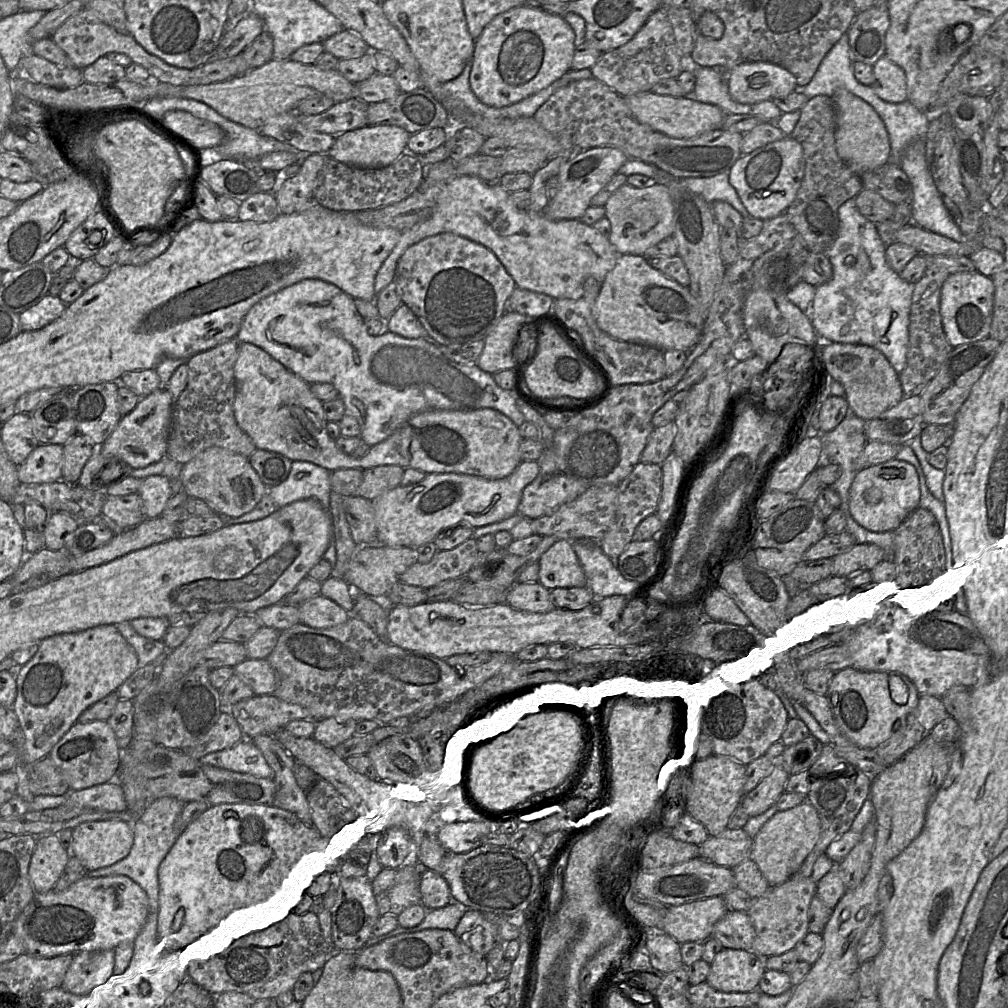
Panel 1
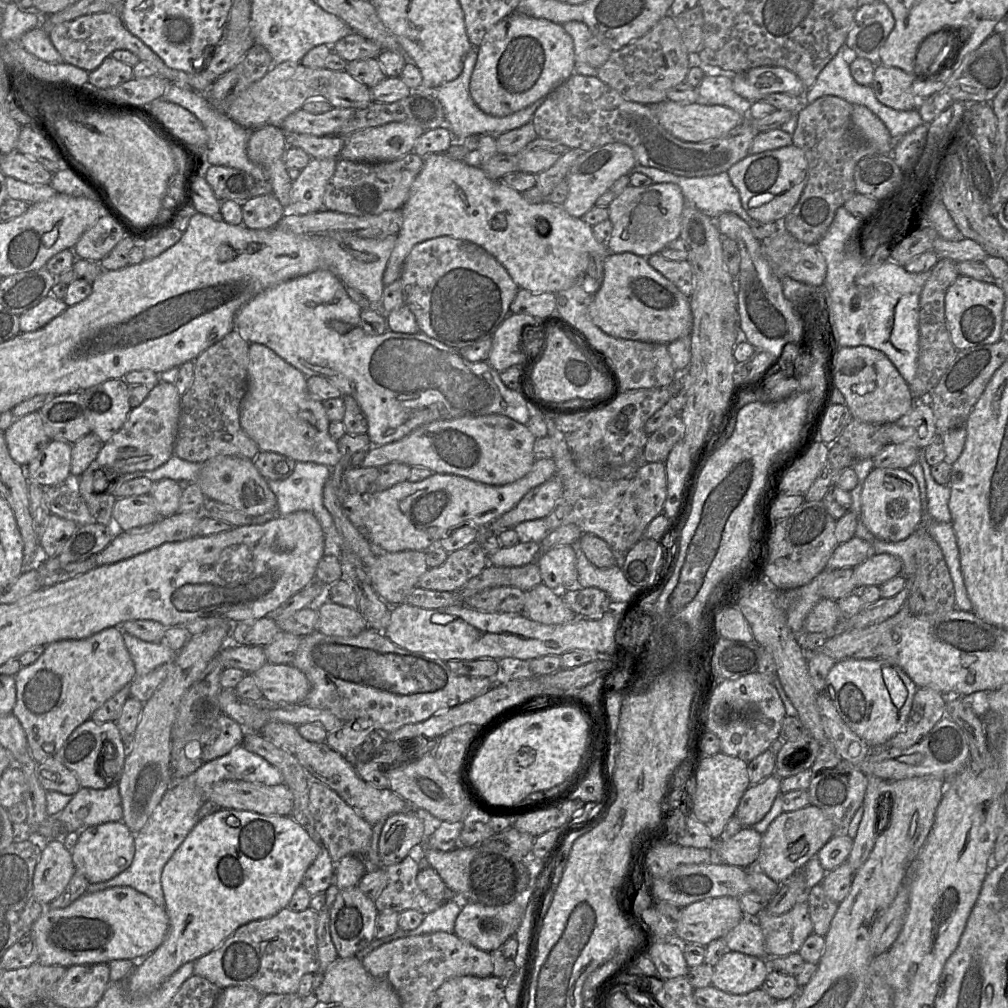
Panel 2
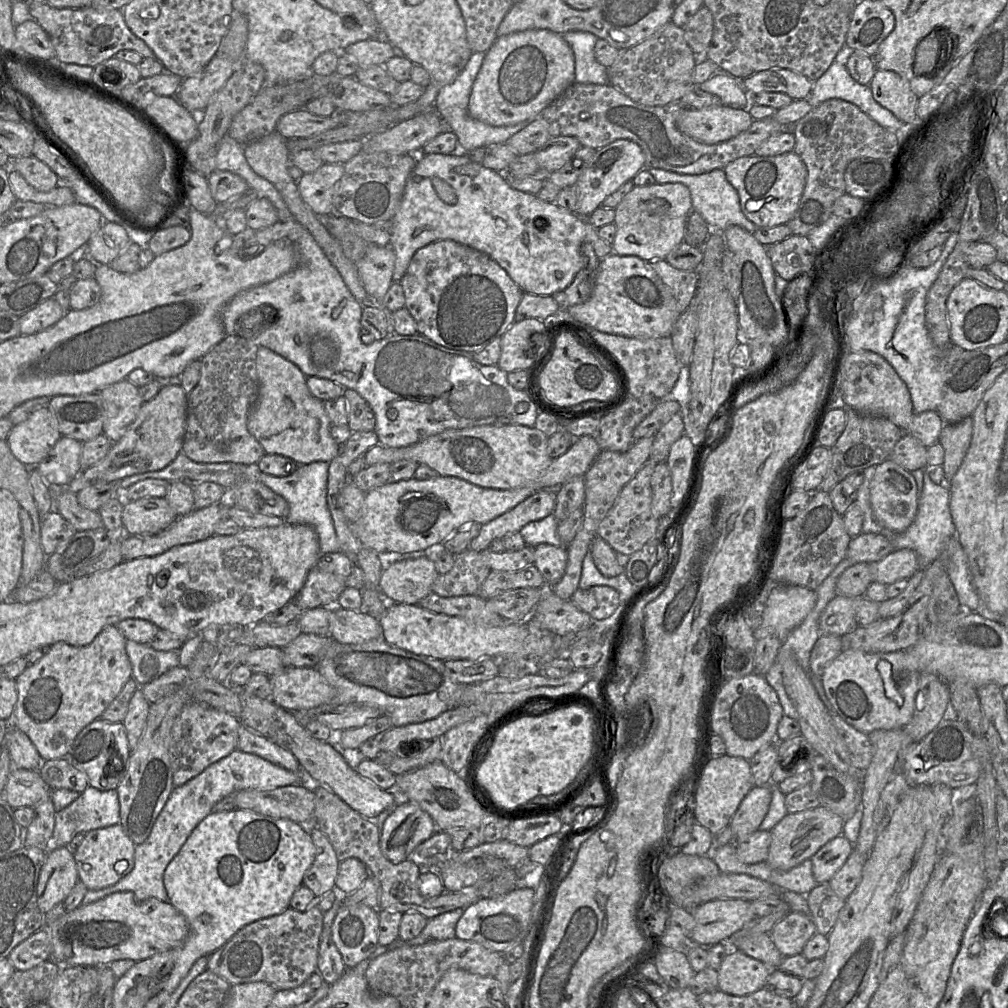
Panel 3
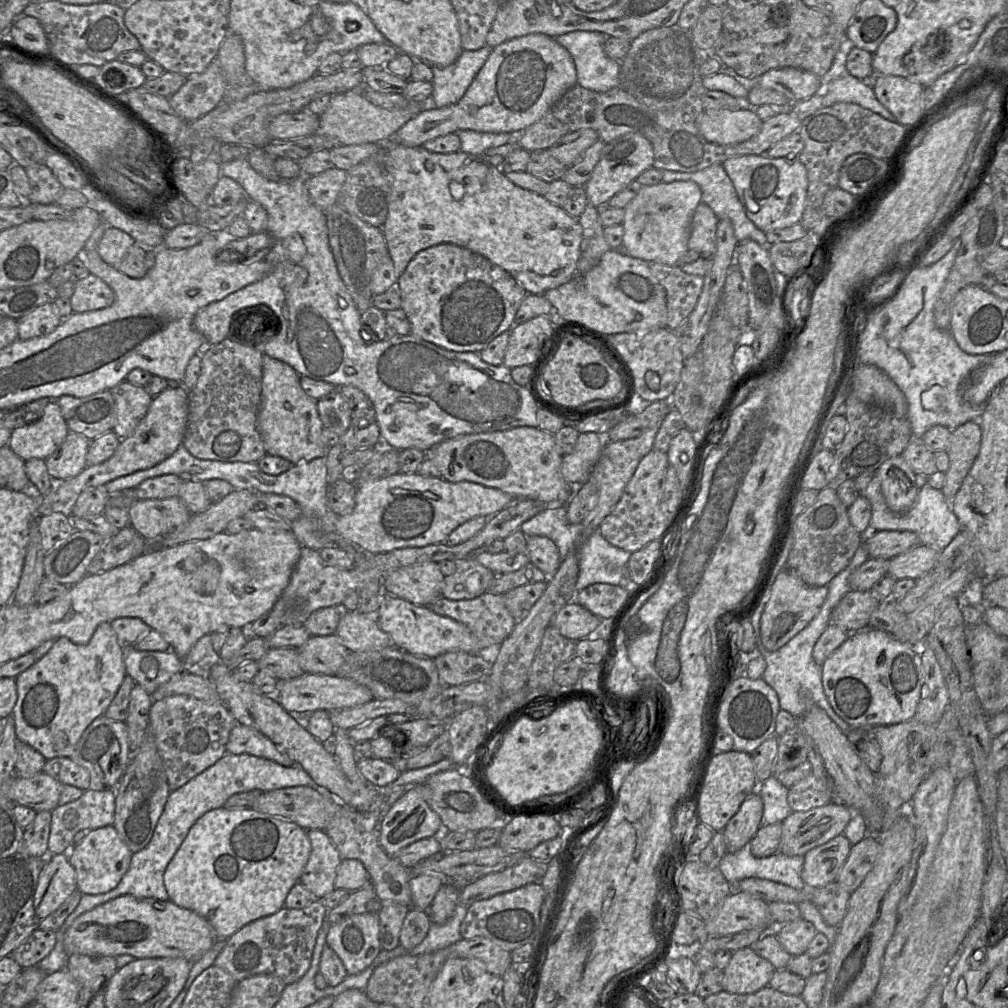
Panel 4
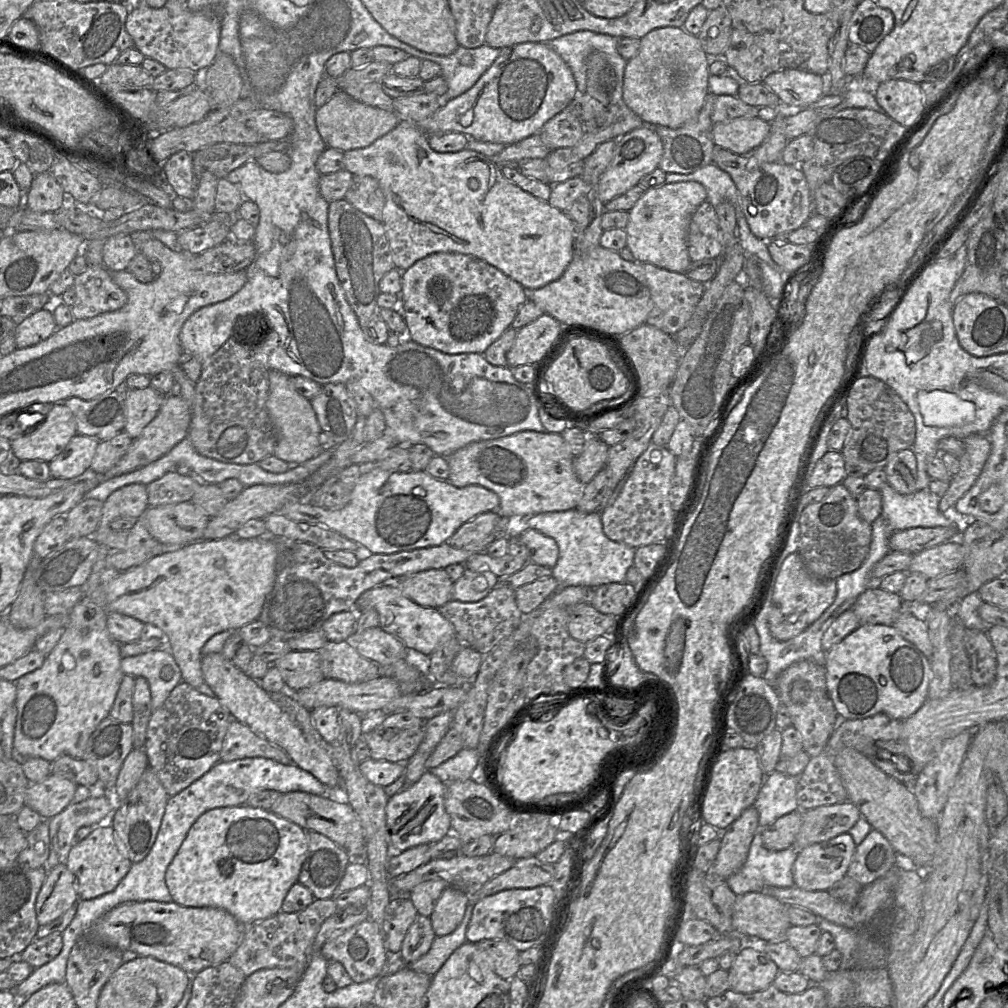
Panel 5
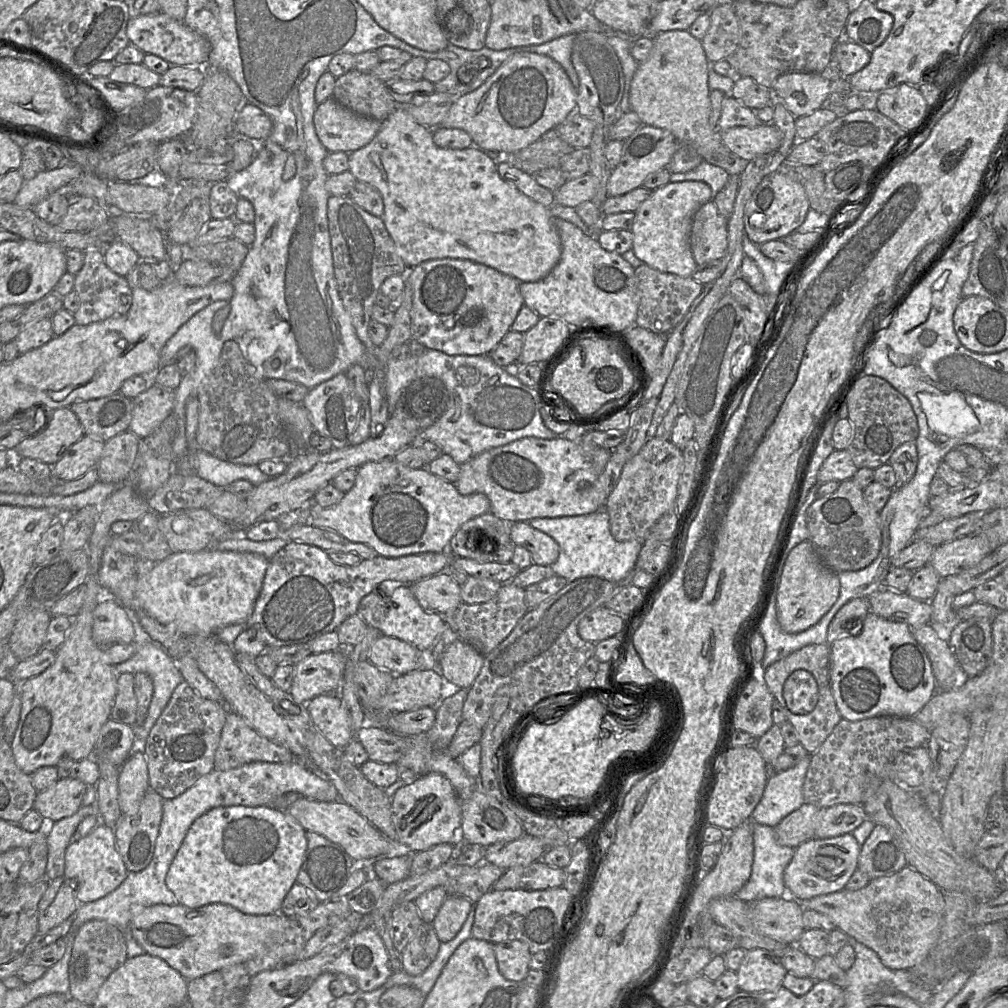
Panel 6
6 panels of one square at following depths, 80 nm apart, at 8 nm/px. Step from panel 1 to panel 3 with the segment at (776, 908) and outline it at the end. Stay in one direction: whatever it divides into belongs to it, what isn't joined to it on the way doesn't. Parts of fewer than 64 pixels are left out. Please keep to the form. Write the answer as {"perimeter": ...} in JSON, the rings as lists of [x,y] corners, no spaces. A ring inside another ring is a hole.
{"perimeter":[[[790,911],[775,924],[770,935],[778,951],[787,957],[802,953],[807,941],[816,933],[810,915]]]}

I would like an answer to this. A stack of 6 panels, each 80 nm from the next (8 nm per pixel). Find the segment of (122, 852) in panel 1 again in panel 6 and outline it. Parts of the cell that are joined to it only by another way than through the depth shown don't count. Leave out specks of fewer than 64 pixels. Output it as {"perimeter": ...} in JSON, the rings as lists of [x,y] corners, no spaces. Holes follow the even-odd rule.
{"perimeter":[[[100,822],[87,836],[72,840],[65,853],[64,877],[76,880],[76,899],[80,904],[99,900],[117,889],[128,876],[118,852],[114,830]]]}

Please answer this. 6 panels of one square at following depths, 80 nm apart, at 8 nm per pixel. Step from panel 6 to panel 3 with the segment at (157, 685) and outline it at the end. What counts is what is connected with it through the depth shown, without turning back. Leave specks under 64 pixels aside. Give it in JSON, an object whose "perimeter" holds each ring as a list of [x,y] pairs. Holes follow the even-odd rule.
{"perimeter":[[[132,640],[125,641],[125,649],[132,666],[132,678],[137,682],[138,688],[180,666],[177,651],[157,651],[148,644]]]}

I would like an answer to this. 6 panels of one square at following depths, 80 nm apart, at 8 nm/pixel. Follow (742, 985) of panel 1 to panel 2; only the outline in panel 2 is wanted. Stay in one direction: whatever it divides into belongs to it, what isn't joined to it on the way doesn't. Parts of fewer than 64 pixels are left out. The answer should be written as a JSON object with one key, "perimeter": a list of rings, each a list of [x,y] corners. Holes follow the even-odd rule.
{"perimeter":[[[728,950],[713,967],[712,986],[733,995],[759,989],[770,971],[766,959]]]}

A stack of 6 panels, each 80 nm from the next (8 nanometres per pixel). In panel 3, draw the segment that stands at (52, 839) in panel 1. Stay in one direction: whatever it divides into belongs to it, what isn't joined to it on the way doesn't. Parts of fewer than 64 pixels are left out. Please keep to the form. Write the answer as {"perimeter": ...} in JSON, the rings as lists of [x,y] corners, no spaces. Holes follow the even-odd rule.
{"perimeter":[[[66,846],[47,851],[37,888],[37,904],[43,913],[62,902],[78,881],[73,854]]]}

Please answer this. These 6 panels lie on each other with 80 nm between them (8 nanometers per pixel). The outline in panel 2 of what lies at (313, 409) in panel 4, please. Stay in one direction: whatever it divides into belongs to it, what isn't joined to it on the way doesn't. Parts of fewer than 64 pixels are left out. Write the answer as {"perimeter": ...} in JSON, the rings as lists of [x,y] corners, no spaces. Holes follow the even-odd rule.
{"perimeter":[[[259,343],[249,345],[247,391],[239,406],[239,417],[243,431],[257,444],[260,452],[275,452],[295,462],[317,463],[330,469],[340,460],[338,444],[329,434],[330,420],[323,402],[310,393],[306,376]]]}

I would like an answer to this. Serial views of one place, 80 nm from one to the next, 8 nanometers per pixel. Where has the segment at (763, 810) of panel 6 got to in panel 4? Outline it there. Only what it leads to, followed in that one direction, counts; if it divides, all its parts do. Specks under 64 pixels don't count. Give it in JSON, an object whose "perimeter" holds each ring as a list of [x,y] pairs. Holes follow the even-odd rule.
{"perimeter":[[[774,775],[759,783],[757,792],[763,801],[761,827],[781,823],[792,812],[787,799],[788,791],[789,788],[781,784]]]}

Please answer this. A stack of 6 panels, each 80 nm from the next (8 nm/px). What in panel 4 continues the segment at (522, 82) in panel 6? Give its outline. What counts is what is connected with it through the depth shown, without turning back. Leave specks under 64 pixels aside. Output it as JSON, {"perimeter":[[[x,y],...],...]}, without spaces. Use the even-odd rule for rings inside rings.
{"perimeter":[[[534,33],[507,40],[491,50],[485,64],[456,104],[442,108],[429,104],[397,130],[393,139],[405,146],[416,147],[460,130],[522,132],[547,114],[577,84],[576,77],[572,56],[555,38]]]}

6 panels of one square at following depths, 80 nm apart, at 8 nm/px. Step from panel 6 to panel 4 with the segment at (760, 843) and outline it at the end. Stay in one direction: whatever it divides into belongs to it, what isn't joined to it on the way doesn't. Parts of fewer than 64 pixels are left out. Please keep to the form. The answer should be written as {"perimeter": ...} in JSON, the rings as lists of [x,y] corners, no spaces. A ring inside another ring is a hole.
{"perimeter":[[[750,842],[734,853],[726,852],[719,863],[719,869],[730,884],[750,877],[767,879],[788,885],[795,889],[805,888],[802,880],[804,856],[787,856],[776,852],[768,857],[758,858],[751,853]]]}

